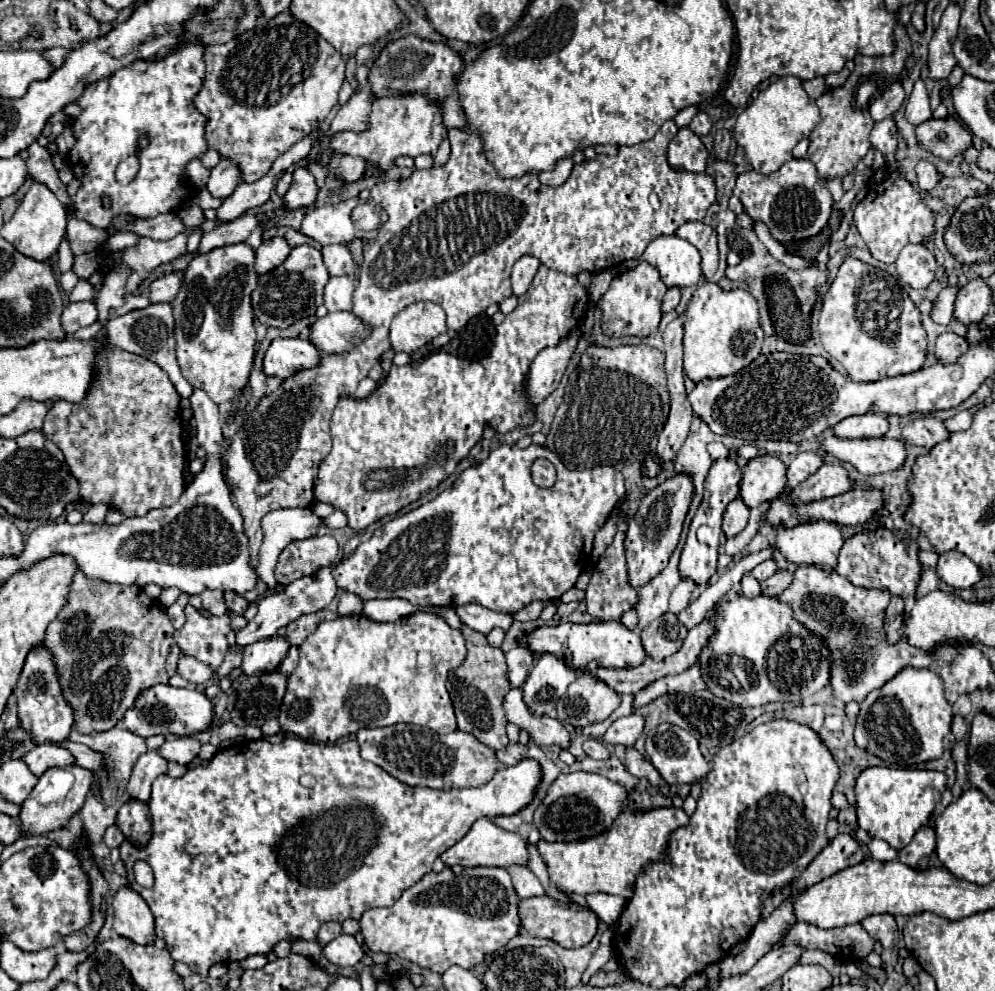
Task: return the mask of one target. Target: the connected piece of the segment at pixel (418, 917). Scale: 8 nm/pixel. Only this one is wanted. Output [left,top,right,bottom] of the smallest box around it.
[360,867,518,975]

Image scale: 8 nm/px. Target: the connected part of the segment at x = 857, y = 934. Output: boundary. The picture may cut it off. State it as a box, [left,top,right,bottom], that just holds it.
[784,921,874,961]

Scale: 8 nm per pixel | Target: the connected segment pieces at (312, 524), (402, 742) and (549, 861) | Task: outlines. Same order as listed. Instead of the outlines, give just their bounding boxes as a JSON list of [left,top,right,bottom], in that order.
[[256,507,324,589],[356,725,502,789],[538,807,688,897]]

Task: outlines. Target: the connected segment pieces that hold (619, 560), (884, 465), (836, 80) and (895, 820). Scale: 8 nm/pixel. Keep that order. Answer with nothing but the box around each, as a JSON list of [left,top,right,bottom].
[[586,519,638,621],[820,433,906,475],[826,61,854,87],[856,767,946,849]]

